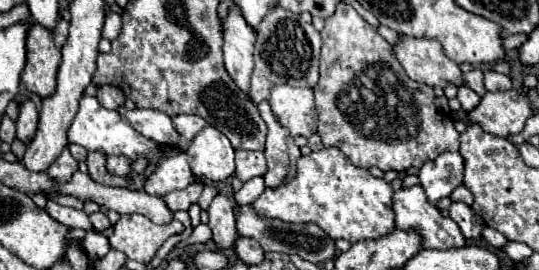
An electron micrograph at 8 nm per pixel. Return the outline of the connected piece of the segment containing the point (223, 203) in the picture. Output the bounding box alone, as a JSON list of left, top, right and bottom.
[210,194,236,250]

